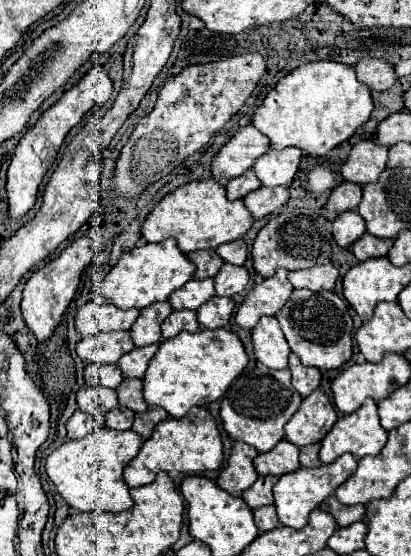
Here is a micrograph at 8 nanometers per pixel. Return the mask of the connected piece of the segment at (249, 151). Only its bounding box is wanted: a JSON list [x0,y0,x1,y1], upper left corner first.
[211,125,269,179]

